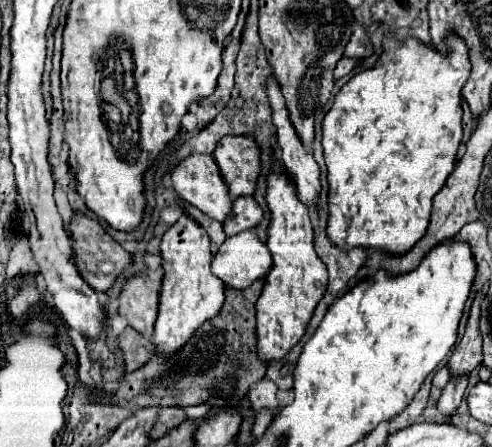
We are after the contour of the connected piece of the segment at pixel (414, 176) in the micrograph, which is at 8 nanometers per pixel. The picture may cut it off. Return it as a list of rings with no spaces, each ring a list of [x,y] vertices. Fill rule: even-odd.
[[[450,34],[446,38],[448,42],[448,56],[442,56],[436,48],[424,50],[424,46],[416,46],[416,42],[404,42],[400,50],[392,50],[392,54],[382,54],[374,68],[358,72],[342,90],[336,94],[332,108],[322,120],[322,146],[324,146],[324,160],[328,168],[328,226],[326,236],[328,240],[338,246],[340,250],[348,252],[352,248],[368,248],[368,250],[382,250],[392,256],[402,256],[408,252],[424,234],[430,222],[430,210],[432,210],[432,198],[440,192],[446,178],[454,170],[456,164],[456,150],[462,140],[462,88],[470,74],[470,60],[468,60],[468,48],[460,38]]]

